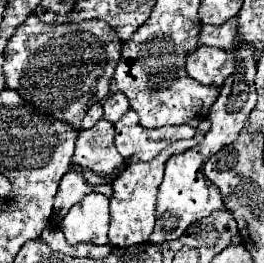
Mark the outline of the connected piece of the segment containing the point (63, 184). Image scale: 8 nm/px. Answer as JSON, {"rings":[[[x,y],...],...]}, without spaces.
{"rings":[[[68,171],[60,181],[60,189],[58,189],[58,195],[54,201],[54,215],[52,215],[54,225],[58,227],[60,221],[64,219],[64,215],[70,211],[70,207],[92,191],[98,191],[98,193],[104,193],[106,197],[112,197],[110,185],[96,185],[94,187],[94,185],[88,185],[80,173]]]}

